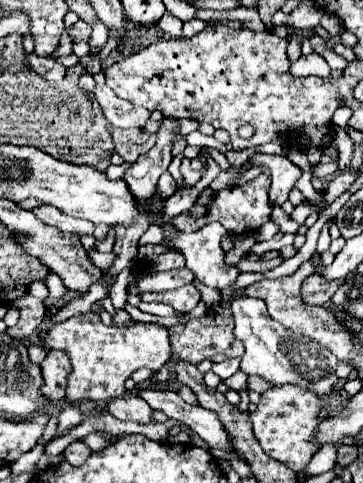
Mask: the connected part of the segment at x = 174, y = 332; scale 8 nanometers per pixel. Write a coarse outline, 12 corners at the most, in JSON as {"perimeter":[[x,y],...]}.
{"perimeter":[[229,303],[169,329],[173,357],[241,357]]}

